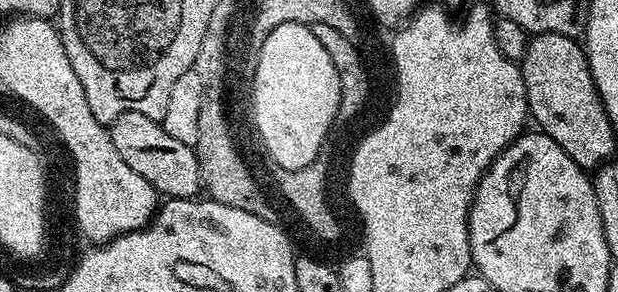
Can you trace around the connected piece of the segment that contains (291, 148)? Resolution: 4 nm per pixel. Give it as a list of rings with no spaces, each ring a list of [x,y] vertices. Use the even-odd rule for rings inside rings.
[[[295,22],[280,24],[280,28],[271,29],[267,34],[256,50],[258,63],[252,66],[254,124],[276,164],[286,169],[302,169],[312,164],[324,150],[326,133],[329,132],[330,125],[335,125],[337,106],[340,104],[340,76],[336,76],[336,68],[328,52],[324,52],[324,44],[316,40],[311,27]]]

